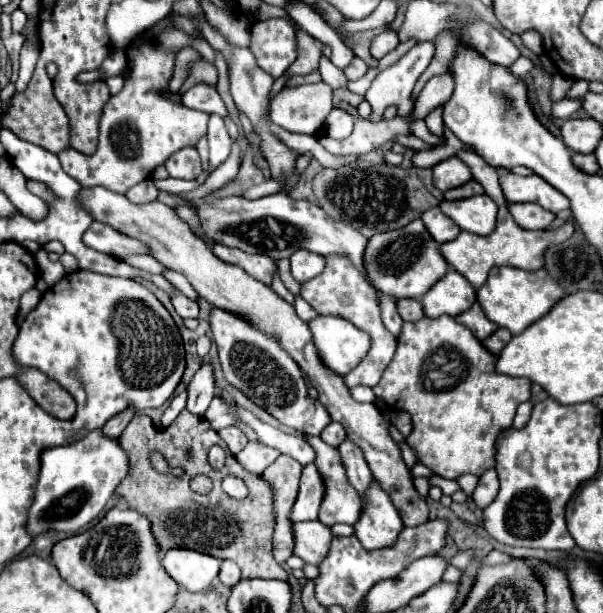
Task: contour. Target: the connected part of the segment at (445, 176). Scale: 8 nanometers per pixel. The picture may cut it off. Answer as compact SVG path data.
M448 158L448 160L444 160L432 168L434 186L442 192L456 188L456 186L468 182L470 178L472 178L472 174L468 172L468 166L462 164L460 160L454 160L454 158Z

